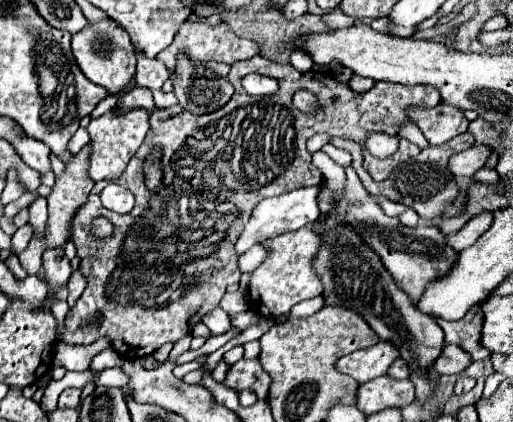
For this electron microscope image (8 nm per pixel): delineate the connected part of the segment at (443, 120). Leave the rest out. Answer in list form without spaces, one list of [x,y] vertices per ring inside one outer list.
[[[439,102],[433,108],[407,106],[409,120],[419,126],[429,144],[445,144],[453,136],[459,136],[467,130],[469,120],[463,116],[463,110]]]

